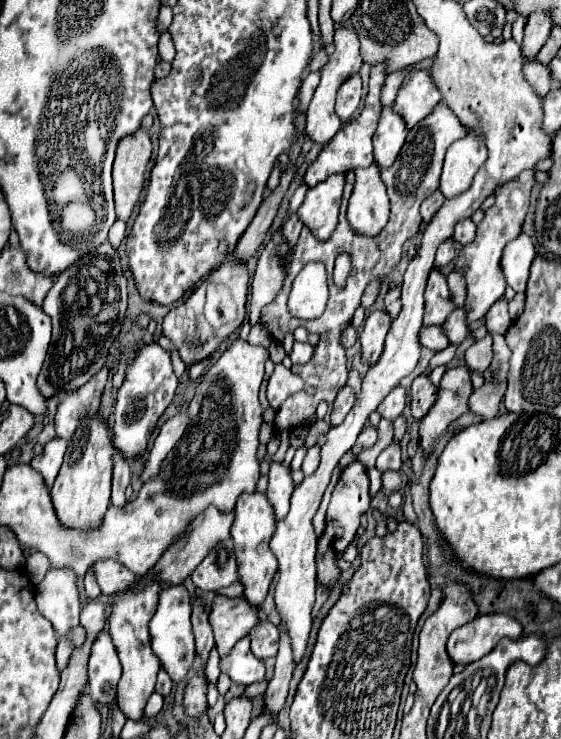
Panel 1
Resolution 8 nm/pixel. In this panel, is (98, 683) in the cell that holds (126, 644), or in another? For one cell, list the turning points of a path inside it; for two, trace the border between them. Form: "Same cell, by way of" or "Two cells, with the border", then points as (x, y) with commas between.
Two cells, with the border (107, 628), (109, 634), (111, 635), (113, 644), (117, 649), (117, 654), (122, 666), (122, 676), (118, 683), (116, 700)

